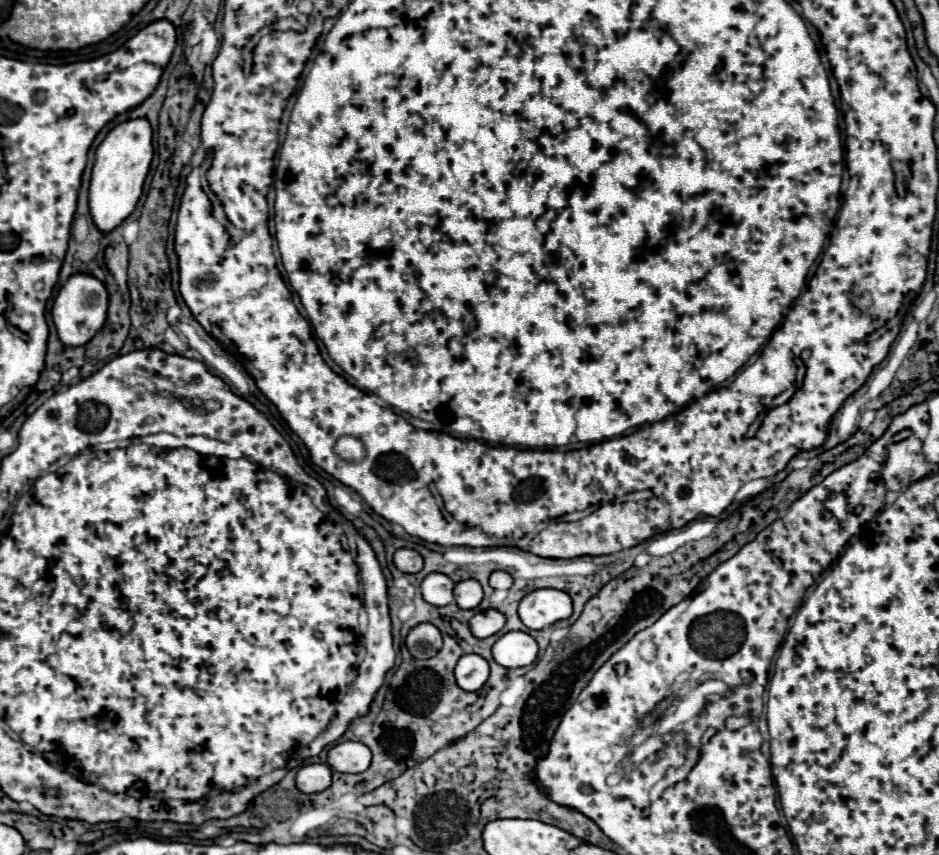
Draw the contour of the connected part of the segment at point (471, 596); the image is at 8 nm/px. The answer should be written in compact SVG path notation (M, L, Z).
M463 580L455 584L455 602L459 608L475 610L483 600L483 588L477 580Z

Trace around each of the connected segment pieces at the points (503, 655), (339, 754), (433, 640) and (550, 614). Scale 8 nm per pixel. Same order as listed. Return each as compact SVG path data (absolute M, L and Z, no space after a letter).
M507 632L493 644L493 658L505 668L529 666L537 658L537 642L527 632Z
M341 742L329 750L329 766L337 772L359 774L371 764L371 752L361 742Z
M423 622L423 624L417 624L407 640L405 640L409 652L413 658L419 658L419 660L425 660L425 658L431 658L435 656L441 646L443 646L443 636L439 632L437 626L429 624L429 622Z
M555 588L533 590L519 604L519 618L531 630L543 630L559 620L569 618L571 612L571 596Z

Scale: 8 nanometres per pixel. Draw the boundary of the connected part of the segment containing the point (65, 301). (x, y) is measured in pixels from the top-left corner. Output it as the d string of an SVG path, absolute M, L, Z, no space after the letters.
M89 274L69 276L69 280L61 286L61 290L53 302L53 308L51 308L51 316L57 326L57 334L59 334L61 342L67 346L87 344L103 326L103 322L107 318L107 306L109 306L107 290L95 276L89 276Z

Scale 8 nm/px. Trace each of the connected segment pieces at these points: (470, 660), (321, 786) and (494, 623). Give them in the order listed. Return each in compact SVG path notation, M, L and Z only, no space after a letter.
M465 654L459 658L459 664L455 666L455 678L463 690L475 692L489 678L489 664L479 654Z
M309 764L297 772L295 784L303 794L319 794L331 786L331 776L333 772L327 764Z
M489 608L489 610L477 612L477 614L469 620L469 626L471 626L473 636L477 636L477 638L487 638L487 636L499 632L499 630L505 626L505 616L503 616L499 610Z

